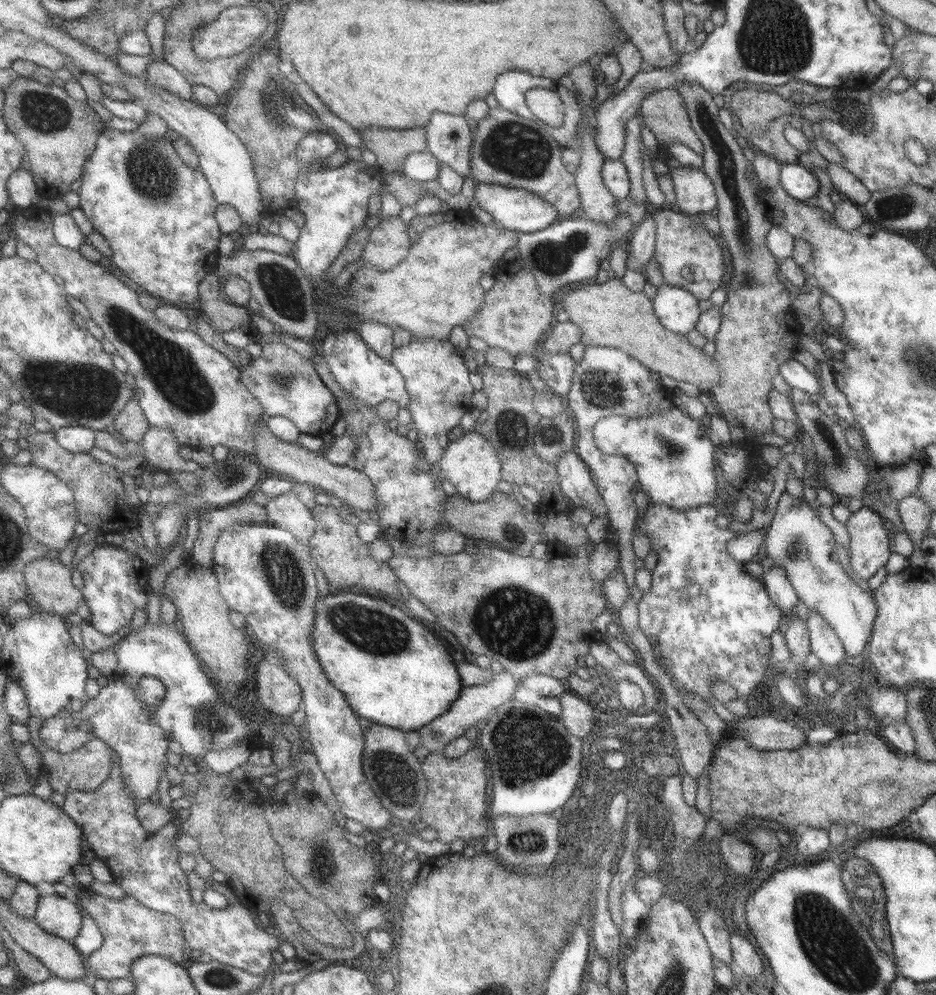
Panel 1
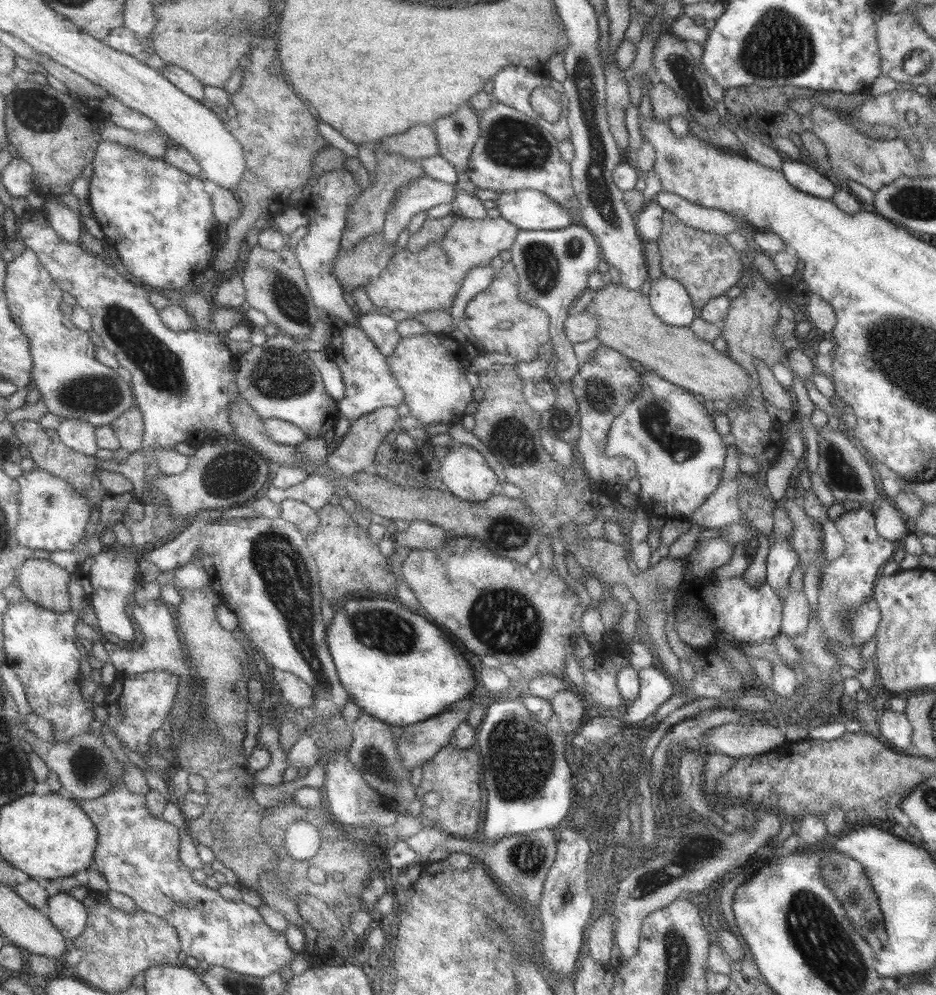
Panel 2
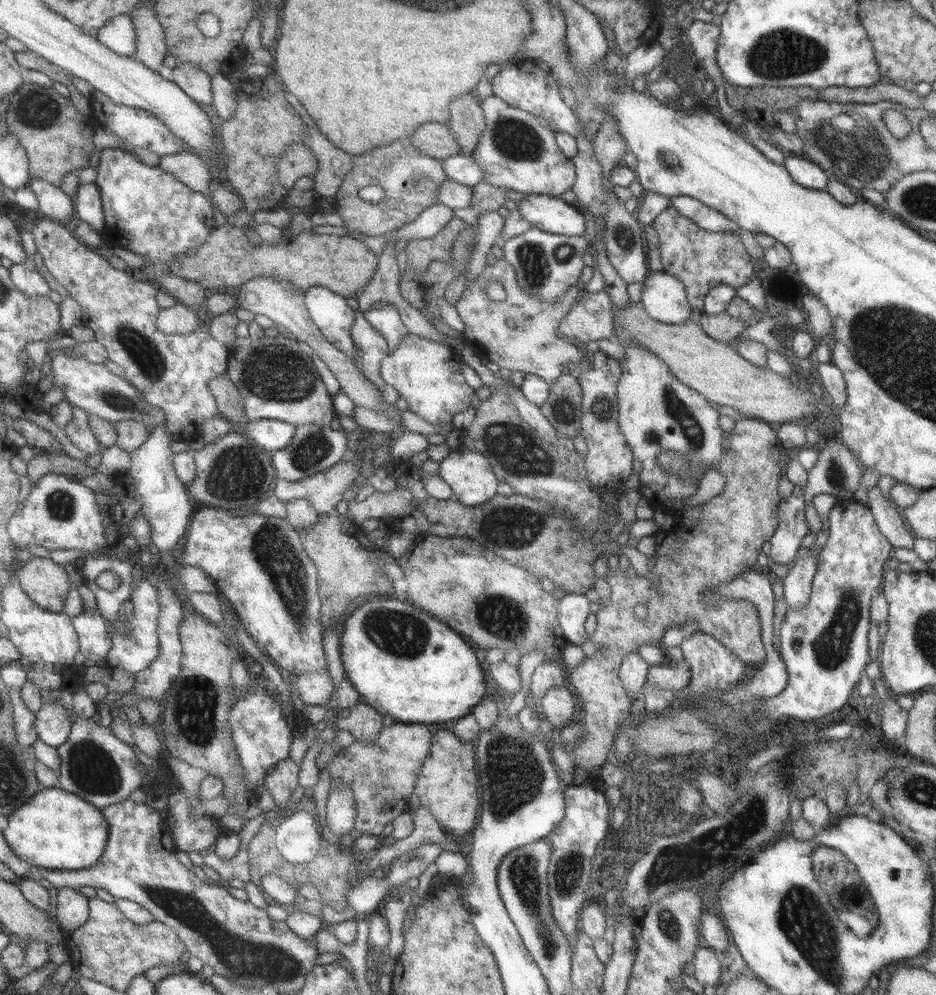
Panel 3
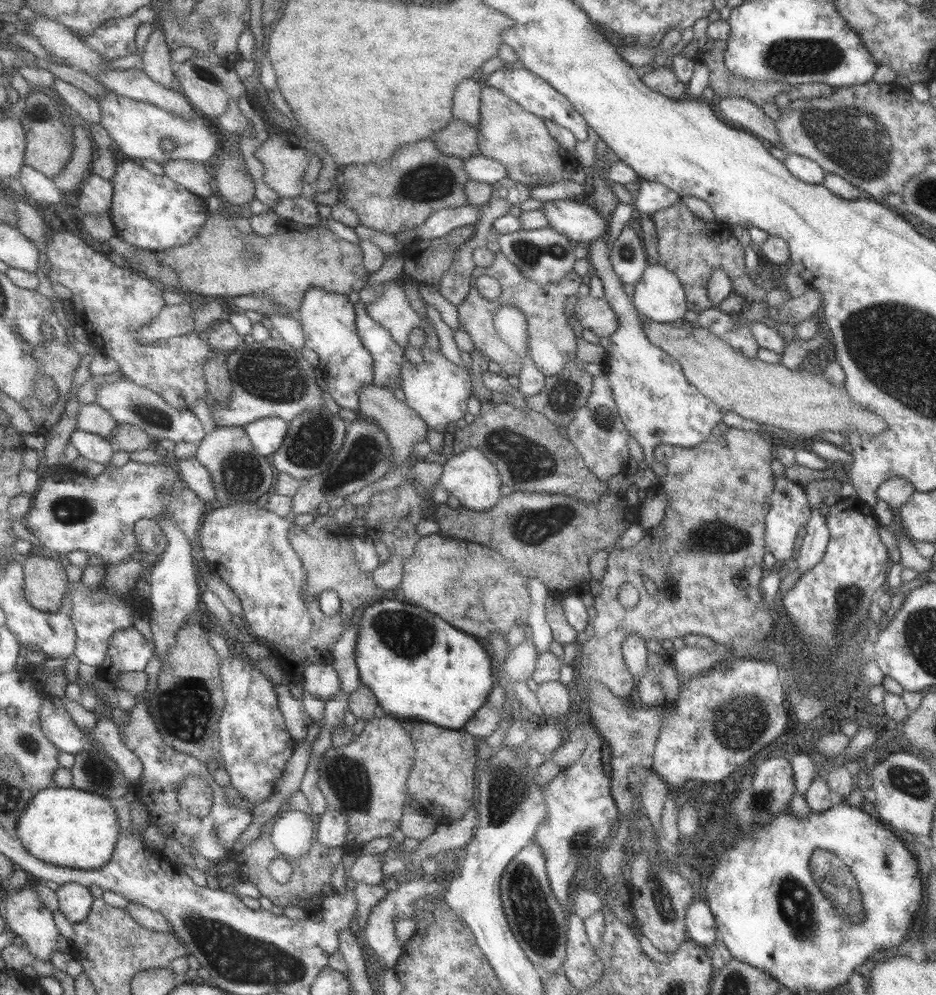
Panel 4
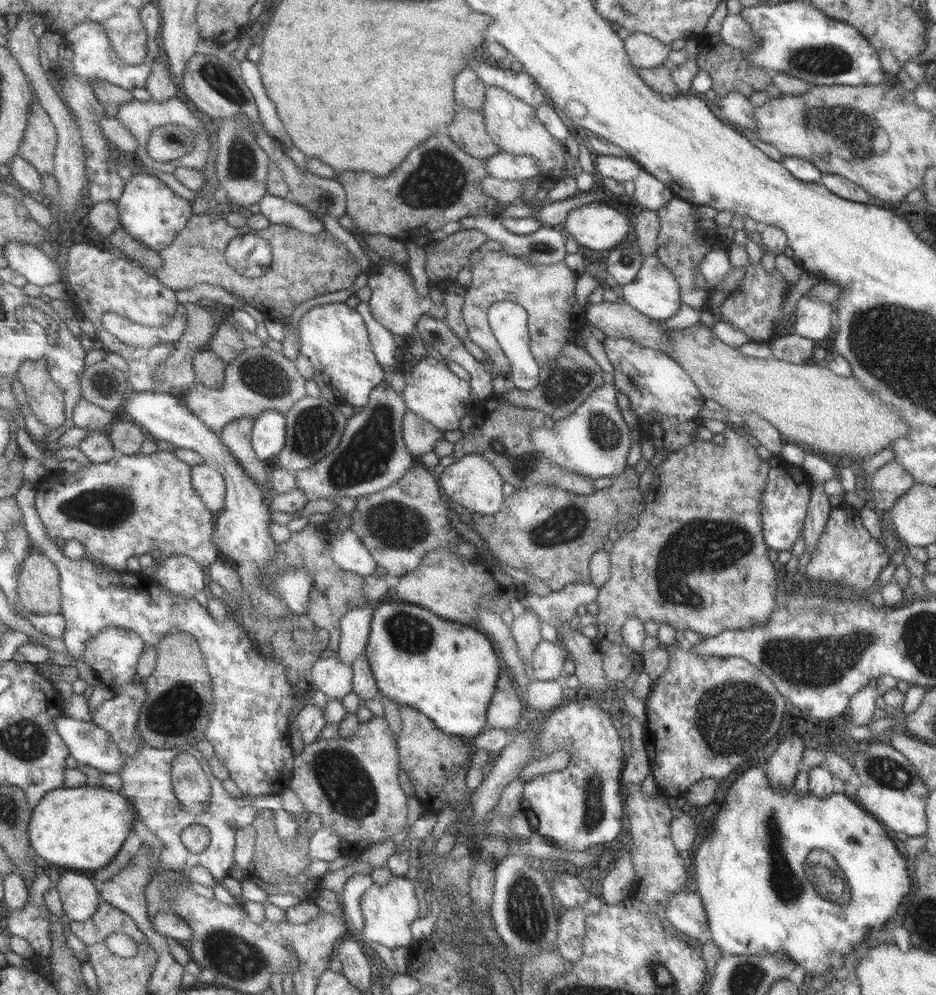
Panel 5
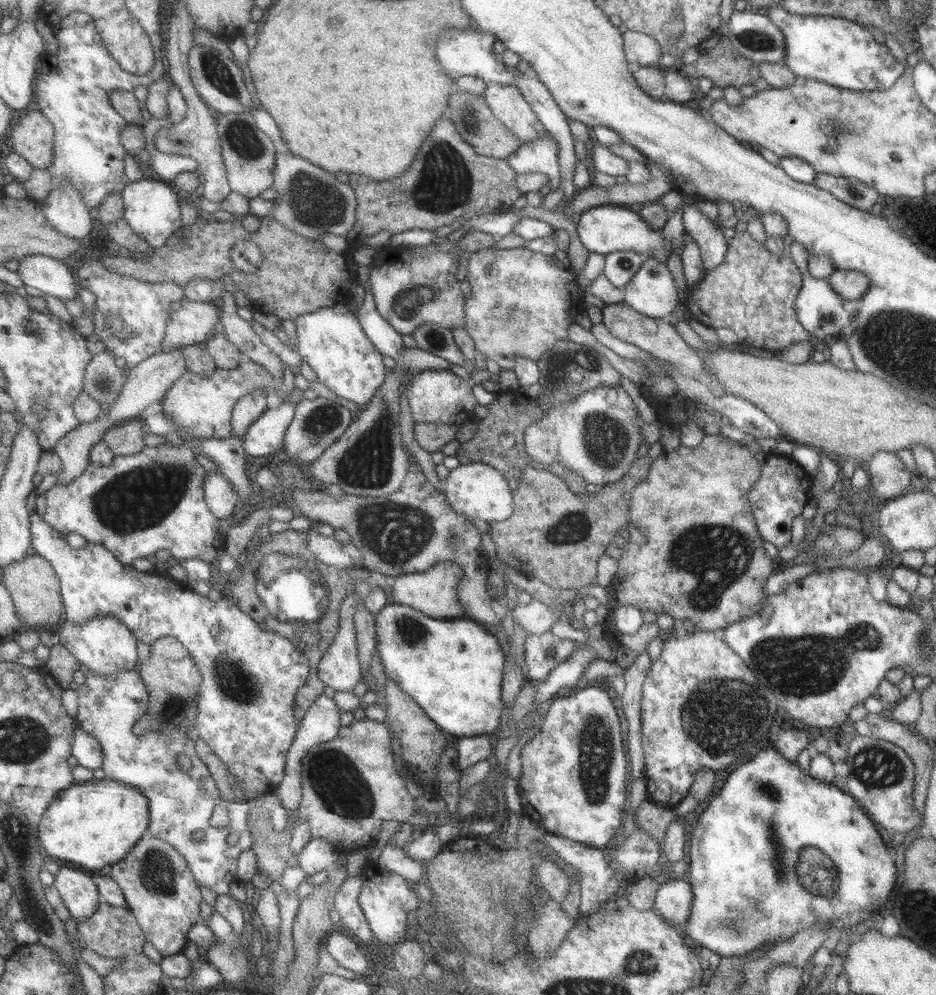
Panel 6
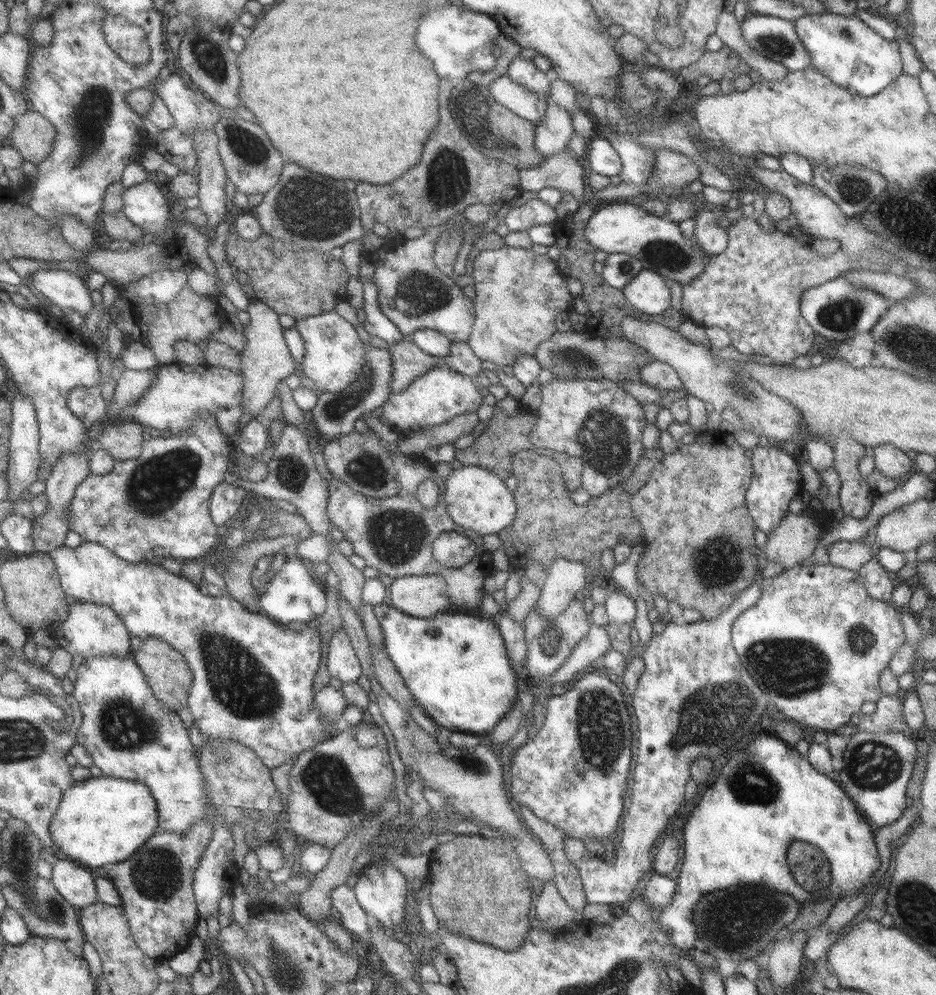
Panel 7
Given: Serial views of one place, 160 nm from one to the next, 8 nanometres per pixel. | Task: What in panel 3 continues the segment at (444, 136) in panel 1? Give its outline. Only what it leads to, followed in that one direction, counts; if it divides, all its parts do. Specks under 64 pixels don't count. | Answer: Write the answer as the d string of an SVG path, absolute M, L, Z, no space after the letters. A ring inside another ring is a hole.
M476 93L463 95L451 102L450 129L460 144L460 154L472 156L483 131L486 114ZM488 182L475 183L472 186L473 191L473 202L471 205L471 212L469 214L463 214L461 218L465 220L471 220L469 225L479 228L478 220L481 214L485 211L496 211L501 208L501 204L507 200L505 192L509 191L510 188L499 188L497 189Z

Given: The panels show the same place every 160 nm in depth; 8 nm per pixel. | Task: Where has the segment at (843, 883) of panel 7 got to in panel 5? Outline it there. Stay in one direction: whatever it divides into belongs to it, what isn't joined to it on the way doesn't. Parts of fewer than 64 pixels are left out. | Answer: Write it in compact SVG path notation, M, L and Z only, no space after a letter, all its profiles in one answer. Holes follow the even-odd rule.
M749 768L745 770L741 776L735 779L735 782L727 789L721 810L717 812L717 818L713 821L713 826L707 829L705 839L701 841L697 850L693 854L695 866L696 893L700 896L703 912L707 918L707 930L711 934L710 939L717 948L723 953L734 955L761 955L761 954L784 954L787 959L796 962L798 966L811 975L811 977L825 973L831 973L832 968L829 964L830 955L845 956L850 952L857 951L858 953L864 947L865 942L875 940L875 934L871 934L871 930L881 930L891 916L895 916L897 906L901 904L903 896L911 890L911 878L905 866L905 858L899 854L899 850L895 848L895 844L889 840L887 836L887 828L883 828L881 823L872 815L869 814L863 807L859 807L849 797L843 793L833 793L827 798L817 798L811 793L799 797L792 788L787 790L773 790L770 787L768 778L765 776L764 770L759 768ZM819 849L828 852L839 865L839 868L844 872L847 879L847 890L850 898L843 905L835 905L829 900L824 899L814 890L812 884L806 879L804 873L804 860L810 850Z

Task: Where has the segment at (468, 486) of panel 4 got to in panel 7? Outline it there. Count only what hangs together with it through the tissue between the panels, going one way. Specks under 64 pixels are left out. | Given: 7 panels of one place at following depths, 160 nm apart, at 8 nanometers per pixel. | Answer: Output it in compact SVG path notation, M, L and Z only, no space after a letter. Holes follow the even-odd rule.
M464 466L454 470L446 479L446 504L451 518L465 528L476 530L480 535L499 534L518 517L518 504L514 492L499 474L481 466Z

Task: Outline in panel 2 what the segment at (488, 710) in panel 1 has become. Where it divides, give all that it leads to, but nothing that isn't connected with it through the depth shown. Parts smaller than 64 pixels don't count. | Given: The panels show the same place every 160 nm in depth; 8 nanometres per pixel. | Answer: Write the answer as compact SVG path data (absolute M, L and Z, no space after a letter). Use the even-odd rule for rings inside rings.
M469 695L447 709L445 714L404 727L404 736L396 739L404 767L412 769L419 764L423 766L443 748L449 746L455 731L468 722L475 705L475 696Z

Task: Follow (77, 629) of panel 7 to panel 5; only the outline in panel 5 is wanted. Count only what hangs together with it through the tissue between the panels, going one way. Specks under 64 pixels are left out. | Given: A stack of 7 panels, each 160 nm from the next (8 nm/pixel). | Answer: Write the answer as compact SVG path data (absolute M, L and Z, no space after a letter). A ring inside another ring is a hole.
M111 626L103 629L94 640L88 642L88 649L83 660L87 661L98 672L98 676L104 684L121 687L135 682L137 666L139 666L143 652L145 652L145 645L143 637L139 636L137 632Z

